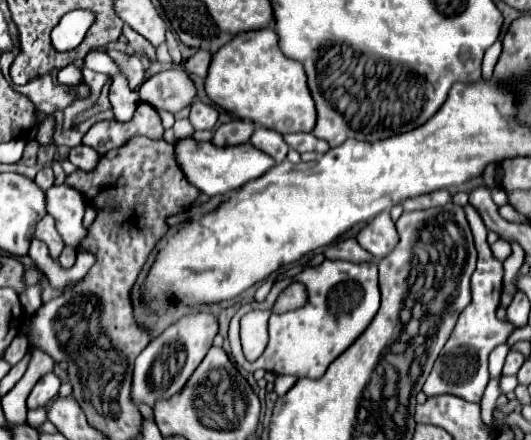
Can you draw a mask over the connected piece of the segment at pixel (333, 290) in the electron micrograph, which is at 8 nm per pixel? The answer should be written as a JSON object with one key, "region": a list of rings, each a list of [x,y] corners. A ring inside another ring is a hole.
{"region":[[[324,260],[320,266],[306,268],[300,274],[296,274],[294,278],[274,282],[274,286],[272,286],[272,290],[270,290],[270,294],[264,302],[244,304],[234,314],[234,318],[230,322],[230,330],[228,330],[232,356],[234,356],[236,364],[242,366],[248,372],[264,368],[264,370],[274,372],[274,374],[292,374],[296,378],[320,378],[328,370],[328,366],[366,330],[366,326],[376,316],[378,308],[380,308],[380,290],[378,290],[378,268],[376,268],[376,264],[352,264],[352,262],[340,262],[340,260]],[[290,280],[298,280],[298,282],[306,284],[308,294],[310,294],[306,306],[302,306],[298,310],[292,310],[292,312],[286,312],[286,314],[270,314],[270,320],[268,320],[268,336],[270,336],[268,346],[256,362],[248,362],[244,352],[242,352],[242,344],[240,344],[240,318],[244,314],[252,312],[252,310],[272,310],[278,294],[282,292],[282,286],[288,286]]]}

